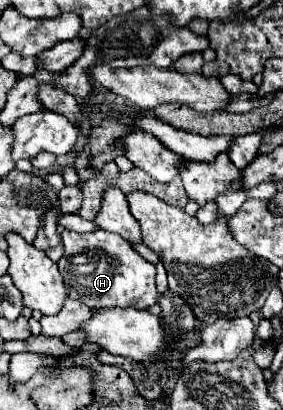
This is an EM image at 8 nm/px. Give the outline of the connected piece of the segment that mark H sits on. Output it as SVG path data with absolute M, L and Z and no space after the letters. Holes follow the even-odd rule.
M65 230L61 234L61 242L65 246L63 256L67 258L69 266L63 268L63 258L57 262L57 266L71 298L81 300L89 308L133 306L137 310L147 310L153 304L157 304L159 294L155 290L155 266L147 262L143 256L139 256L125 238L103 230L85 232L85 234ZM77 254L87 254L87 262L75 266L73 256Z

